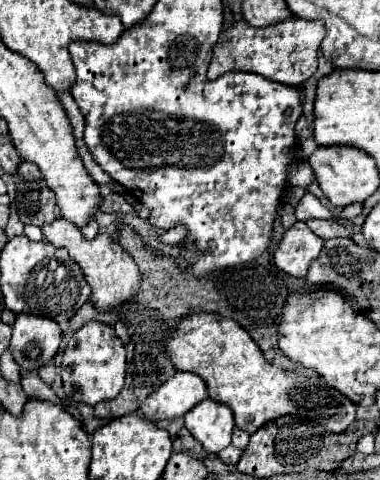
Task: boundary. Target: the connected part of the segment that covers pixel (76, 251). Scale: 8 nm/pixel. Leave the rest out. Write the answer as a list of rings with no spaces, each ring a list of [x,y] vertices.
[[[57,219],[49,225],[43,225],[43,235],[49,243],[55,247],[65,247],[69,251],[69,257],[83,269],[85,281],[91,287],[91,303],[95,311],[111,311],[119,309],[123,303],[131,301],[133,295],[139,293],[141,287],[141,273],[135,265],[135,261],[127,255],[127,251],[121,249],[121,245],[113,243],[107,235],[97,235],[93,241],[87,241],[81,231],[73,225],[67,223],[65,219]]]

